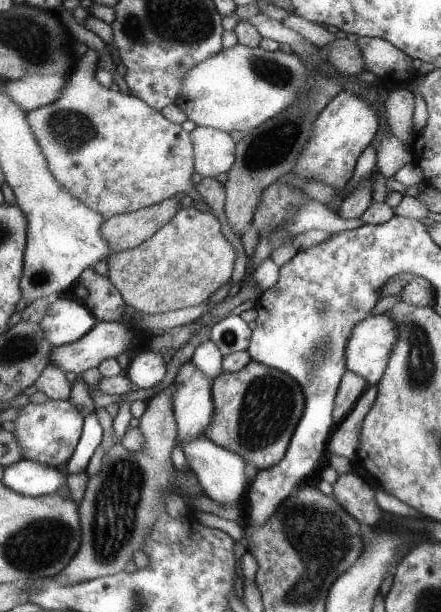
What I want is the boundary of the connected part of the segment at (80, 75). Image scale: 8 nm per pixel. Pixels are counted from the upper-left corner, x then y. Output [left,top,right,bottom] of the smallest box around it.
[30,48,203,218]

